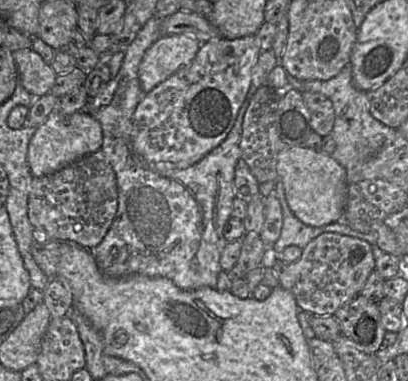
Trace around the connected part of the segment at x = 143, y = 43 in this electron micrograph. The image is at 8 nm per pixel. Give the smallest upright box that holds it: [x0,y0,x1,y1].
[82,16,278,290]

